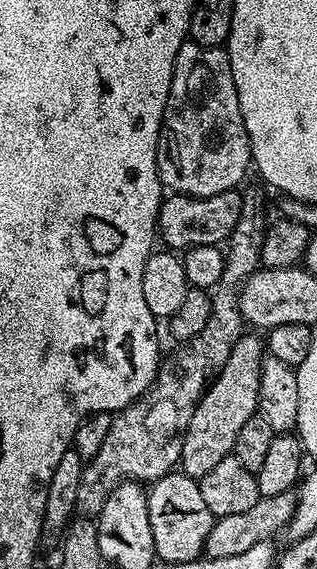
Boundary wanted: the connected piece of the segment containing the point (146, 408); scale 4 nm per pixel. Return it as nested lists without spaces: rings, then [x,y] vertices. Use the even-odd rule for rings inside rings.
[[[251,183],[239,193],[233,231],[225,242],[226,262],[210,296],[212,311],[206,325],[202,332],[180,344],[171,355],[166,354],[158,366],[153,384],[134,403],[112,416],[110,429],[99,451],[84,464],[81,472],[77,506],[82,512],[100,511],[107,497],[123,482],[152,485],[180,464],[183,437],[197,402],[223,365],[227,365],[231,349],[245,333],[238,297],[246,280],[260,270],[263,237],[269,224],[269,217],[265,215],[266,188],[262,184]]]

